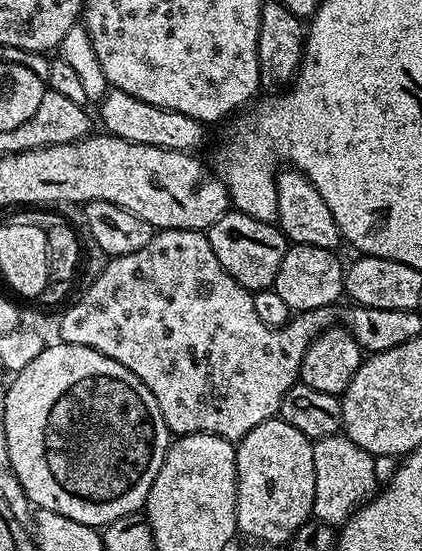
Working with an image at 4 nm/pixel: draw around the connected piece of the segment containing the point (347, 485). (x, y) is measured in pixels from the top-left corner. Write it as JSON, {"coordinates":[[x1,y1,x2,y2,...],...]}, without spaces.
{"coordinates":[[338,433,313,443,314,507,312,516,332,527,340,526,366,500,374,496,377,483,376,458]]}

